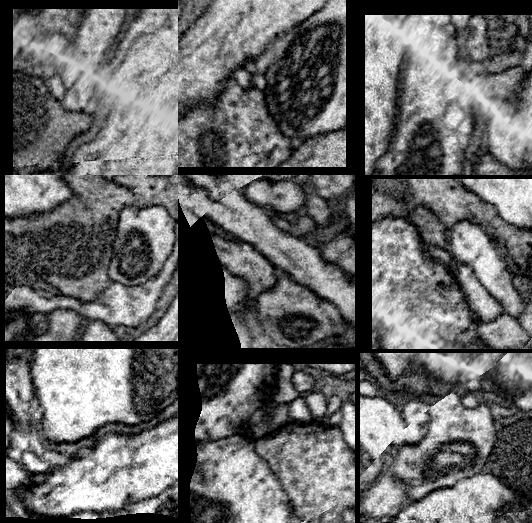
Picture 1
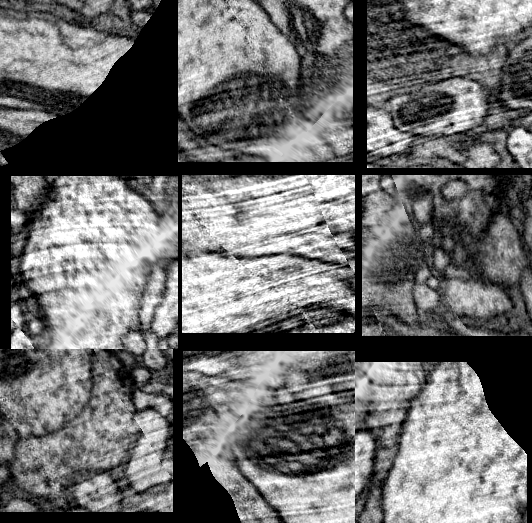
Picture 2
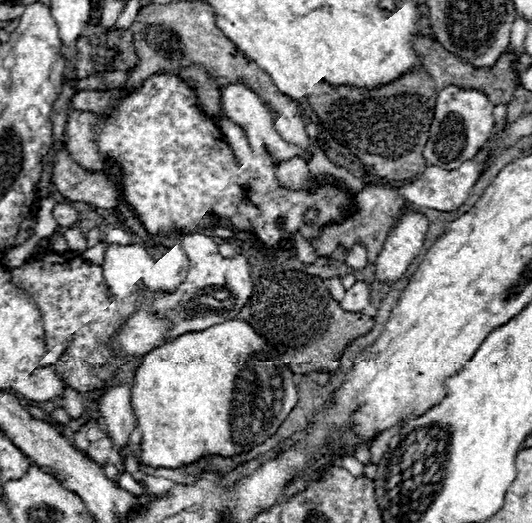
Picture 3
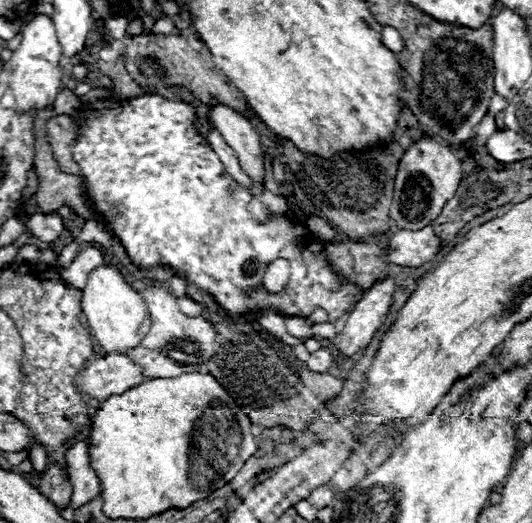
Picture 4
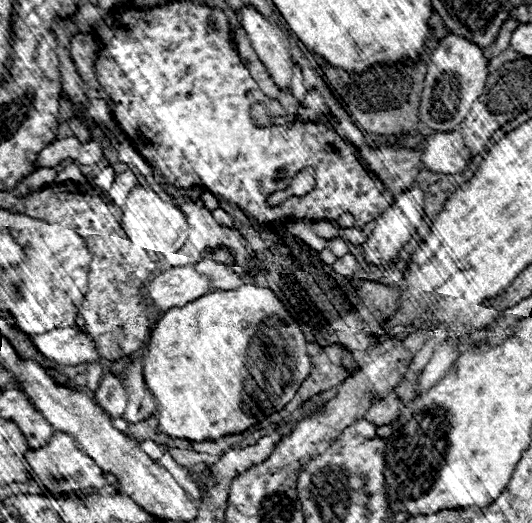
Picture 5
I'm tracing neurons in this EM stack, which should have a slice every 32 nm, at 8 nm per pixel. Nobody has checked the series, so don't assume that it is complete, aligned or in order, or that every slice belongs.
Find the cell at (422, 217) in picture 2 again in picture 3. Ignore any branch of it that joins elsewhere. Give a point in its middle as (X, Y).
(304, 252)

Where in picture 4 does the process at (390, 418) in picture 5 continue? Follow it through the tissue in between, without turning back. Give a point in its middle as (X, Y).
(322, 497)

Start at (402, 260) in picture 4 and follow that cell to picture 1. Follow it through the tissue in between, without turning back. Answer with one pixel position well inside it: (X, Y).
(119, 305)

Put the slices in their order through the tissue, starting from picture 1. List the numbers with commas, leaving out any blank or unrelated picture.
1, 3, 2, 4, 5

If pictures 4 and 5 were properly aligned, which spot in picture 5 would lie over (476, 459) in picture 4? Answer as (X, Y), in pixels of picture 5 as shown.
(528, 373)

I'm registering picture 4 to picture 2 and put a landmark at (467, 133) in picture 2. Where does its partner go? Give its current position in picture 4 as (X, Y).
(463, 186)

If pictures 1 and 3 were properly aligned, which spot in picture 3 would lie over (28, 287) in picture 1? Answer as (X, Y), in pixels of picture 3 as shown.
(343, 166)

